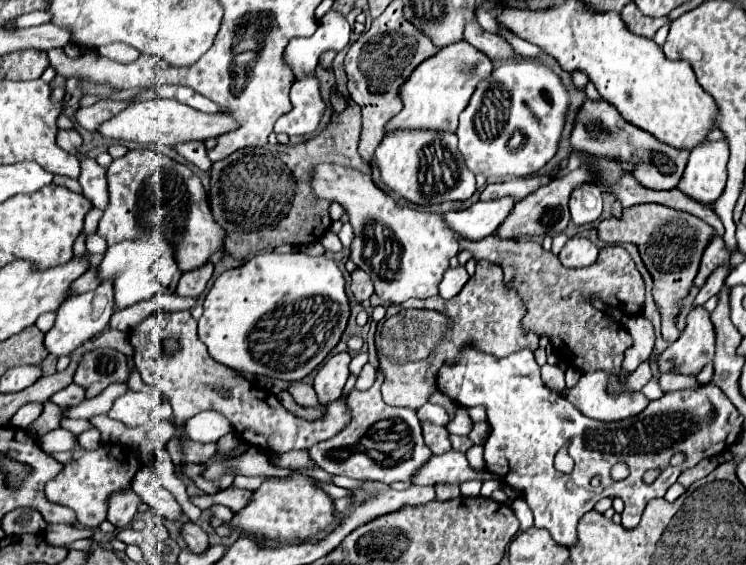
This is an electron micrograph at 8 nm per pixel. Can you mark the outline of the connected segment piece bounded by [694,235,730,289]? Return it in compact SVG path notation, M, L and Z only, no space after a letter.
M716 235L716 237L710 241L708 249L704 251L702 265L700 265L700 273L696 275L694 285L700 289L700 287L704 285L704 281L712 275L712 271L714 271L714 269L718 269L720 265L726 265L726 263L728 263L728 259L730 259L730 257L728 257L728 249L726 249L724 241Z

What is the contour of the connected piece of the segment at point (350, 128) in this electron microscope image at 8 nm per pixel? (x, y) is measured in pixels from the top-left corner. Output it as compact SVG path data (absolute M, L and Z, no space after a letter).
M348 101L348 109L340 113L334 121L328 123L328 127L314 139L306 143L298 143L294 147L290 145L266 145L260 149L244 149L236 151L230 157L216 161L212 165L210 173L210 209L214 215L214 221L222 225L226 231L224 237L224 249L234 257L234 259L246 259L248 255L256 255L264 249L274 249L278 245L290 243L290 245L304 245L318 241L330 227L330 217L328 217L328 207L330 203L326 201L316 201L312 197L310 189L310 171L318 163L334 163L334 165L344 165L358 169L362 173L370 173L370 165L360 157L358 153L358 141L360 141L360 107Z

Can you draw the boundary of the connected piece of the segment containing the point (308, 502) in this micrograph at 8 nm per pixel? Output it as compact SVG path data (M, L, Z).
M296 473L286 479L264 481L262 487L258 491L254 491L252 501L234 515L230 525L218 527L216 535L228 537L232 531L242 529L244 533L260 535L264 539L274 539L274 541L282 541L282 543L284 541L306 541L330 525L330 521L334 519L332 513L334 513L332 499L324 491L314 487L310 477Z

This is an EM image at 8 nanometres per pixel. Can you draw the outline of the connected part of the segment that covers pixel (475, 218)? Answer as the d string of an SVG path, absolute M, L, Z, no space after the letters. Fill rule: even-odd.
M502 197L486 203L478 201L470 209L444 213L444 219L458 237L468 241L478 241L486 235L496 233L516 203L518 199L514 197Z

